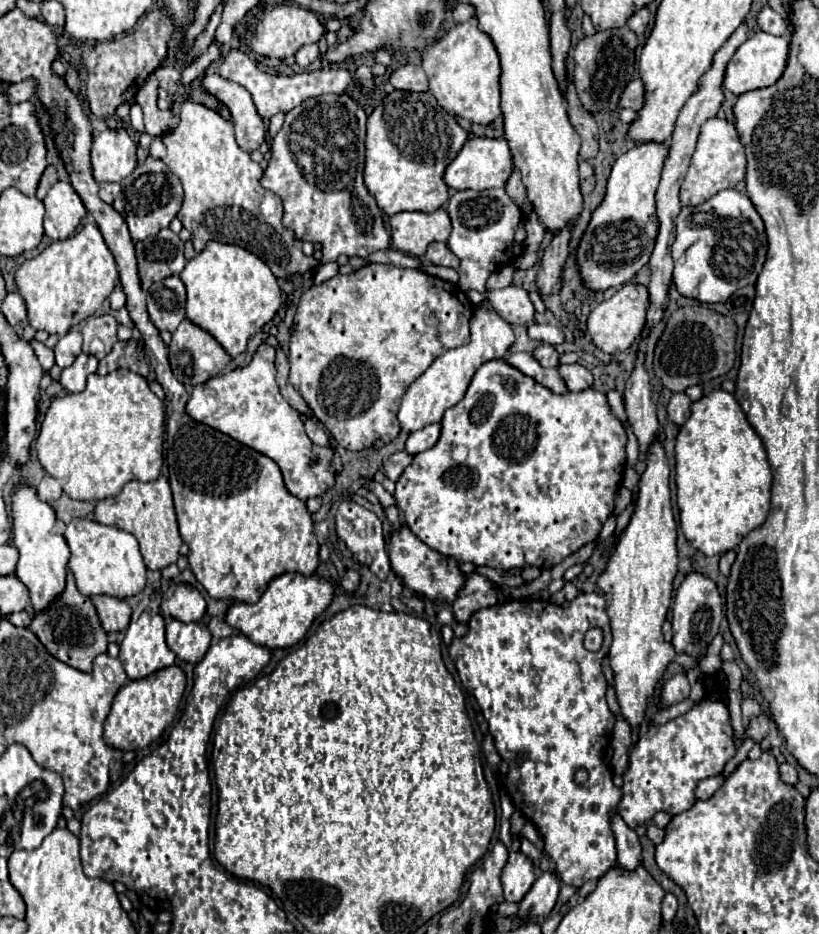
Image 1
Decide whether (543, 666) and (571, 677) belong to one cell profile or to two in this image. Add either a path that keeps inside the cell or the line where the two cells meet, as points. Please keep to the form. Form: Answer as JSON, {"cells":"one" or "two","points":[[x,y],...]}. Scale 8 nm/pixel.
{"cells":"one","points":[[558,665]]}

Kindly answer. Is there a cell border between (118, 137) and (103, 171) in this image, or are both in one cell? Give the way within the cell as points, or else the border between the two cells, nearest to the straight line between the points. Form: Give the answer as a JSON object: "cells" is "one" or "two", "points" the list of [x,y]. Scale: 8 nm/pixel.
{"cells":"one","points":[[115,154]]}

